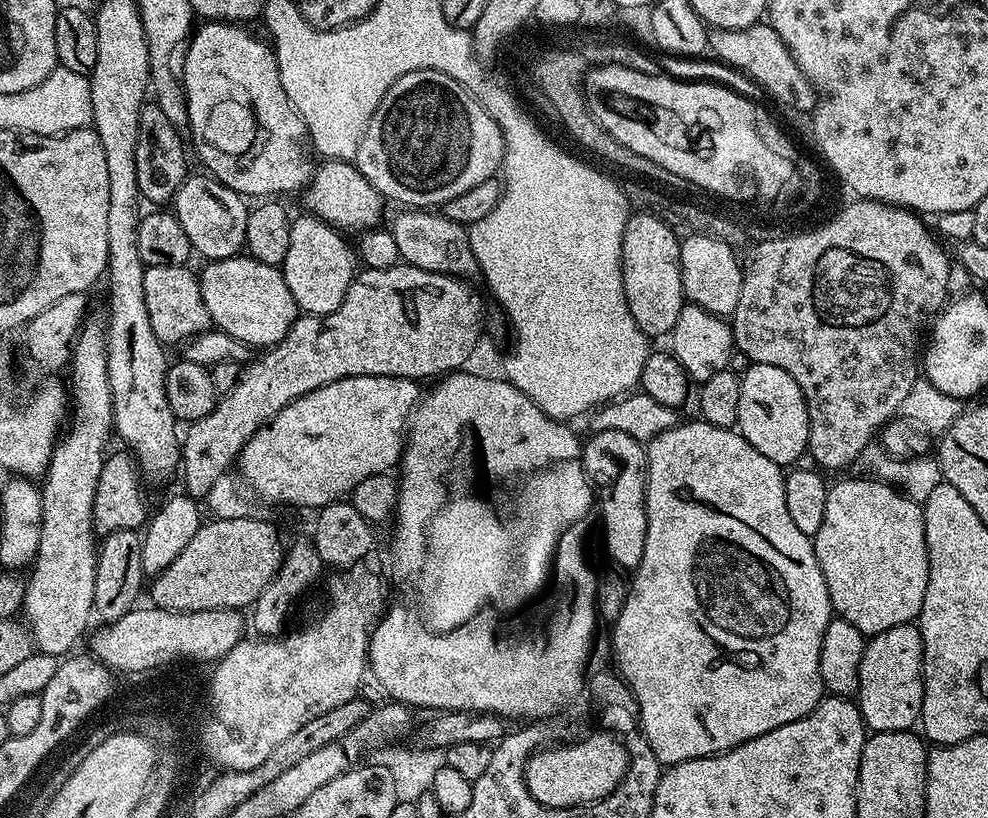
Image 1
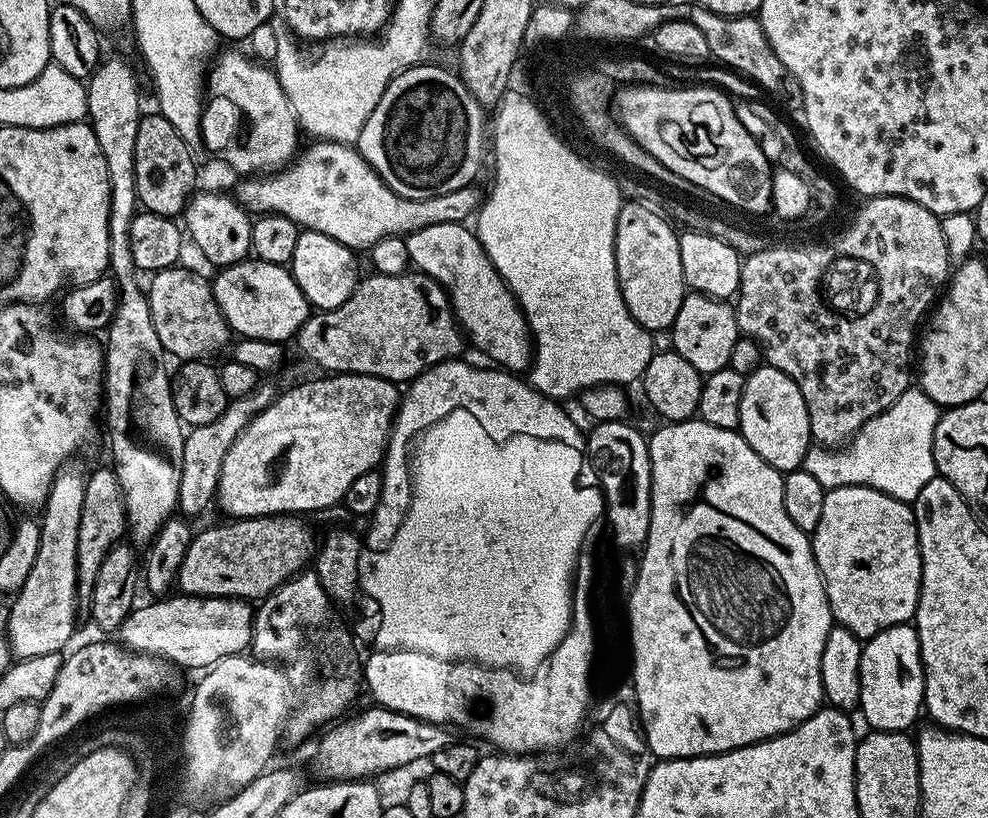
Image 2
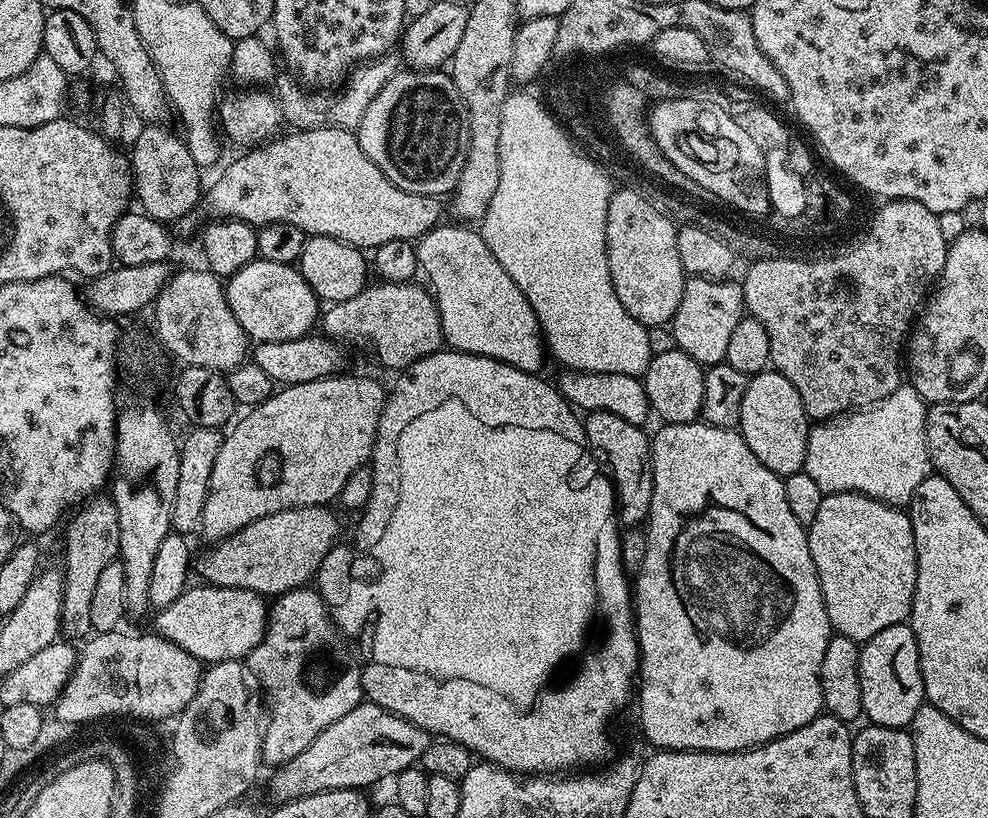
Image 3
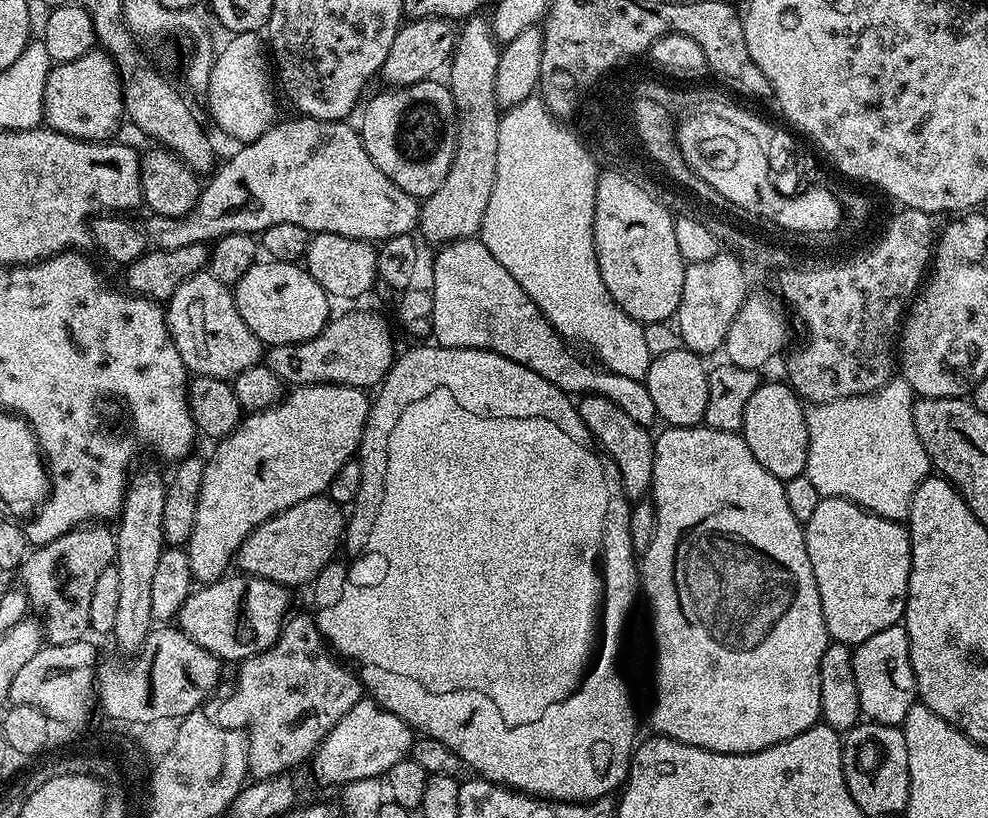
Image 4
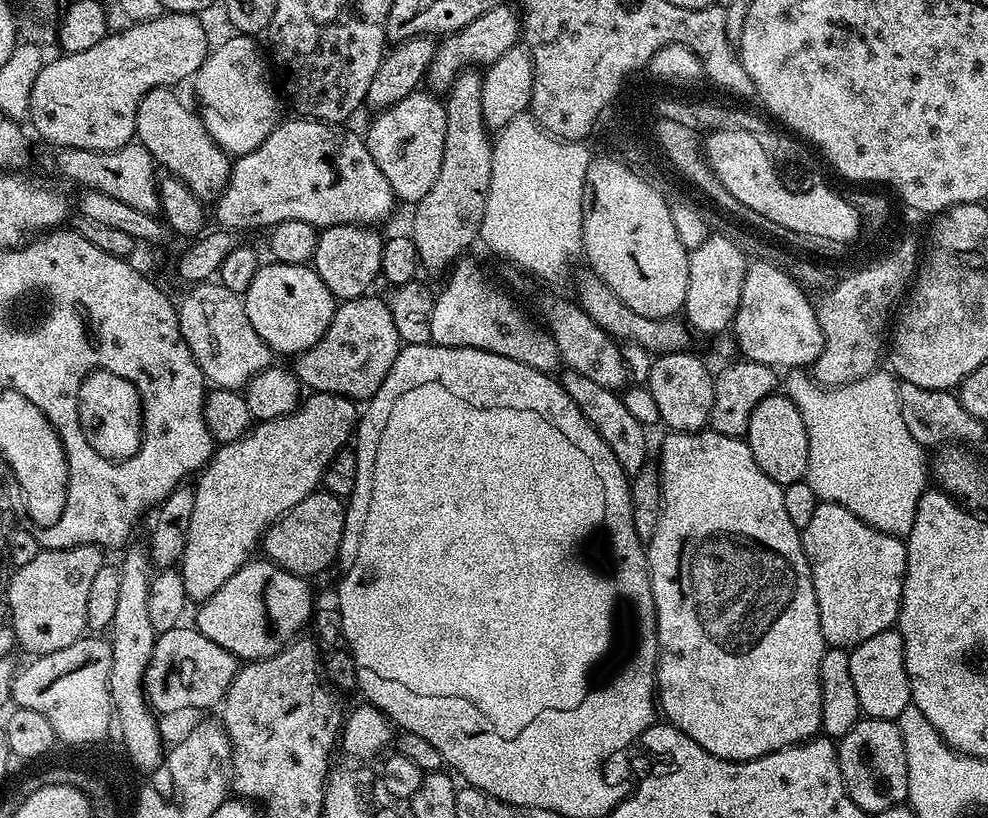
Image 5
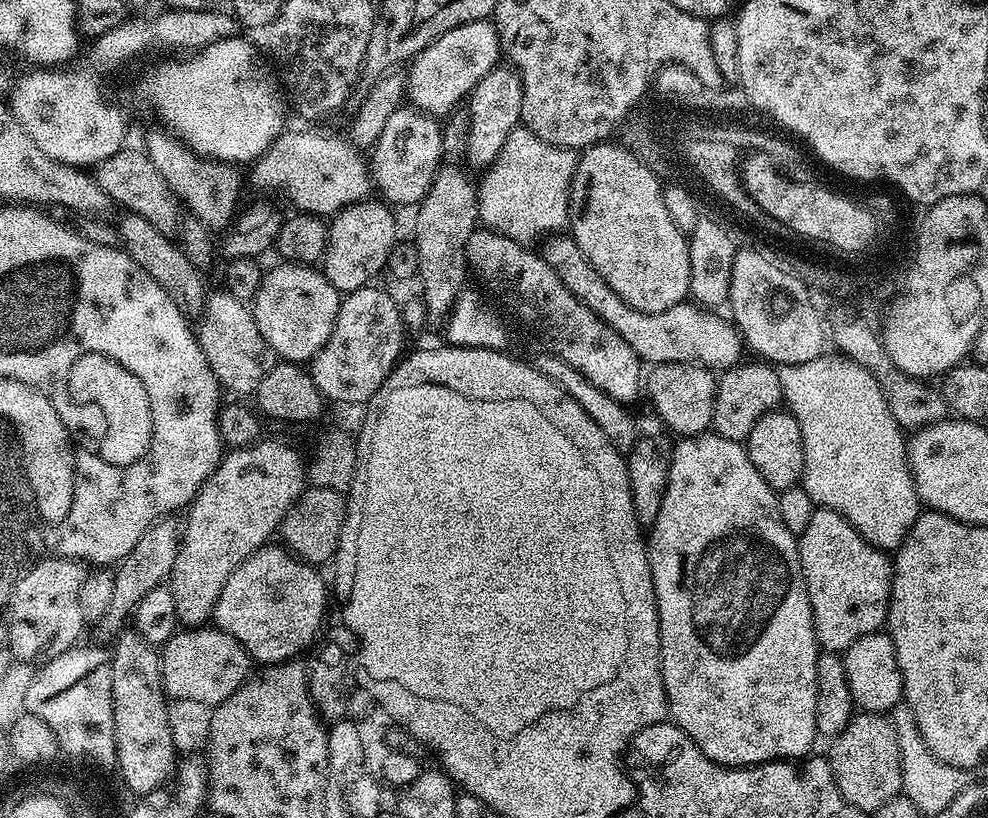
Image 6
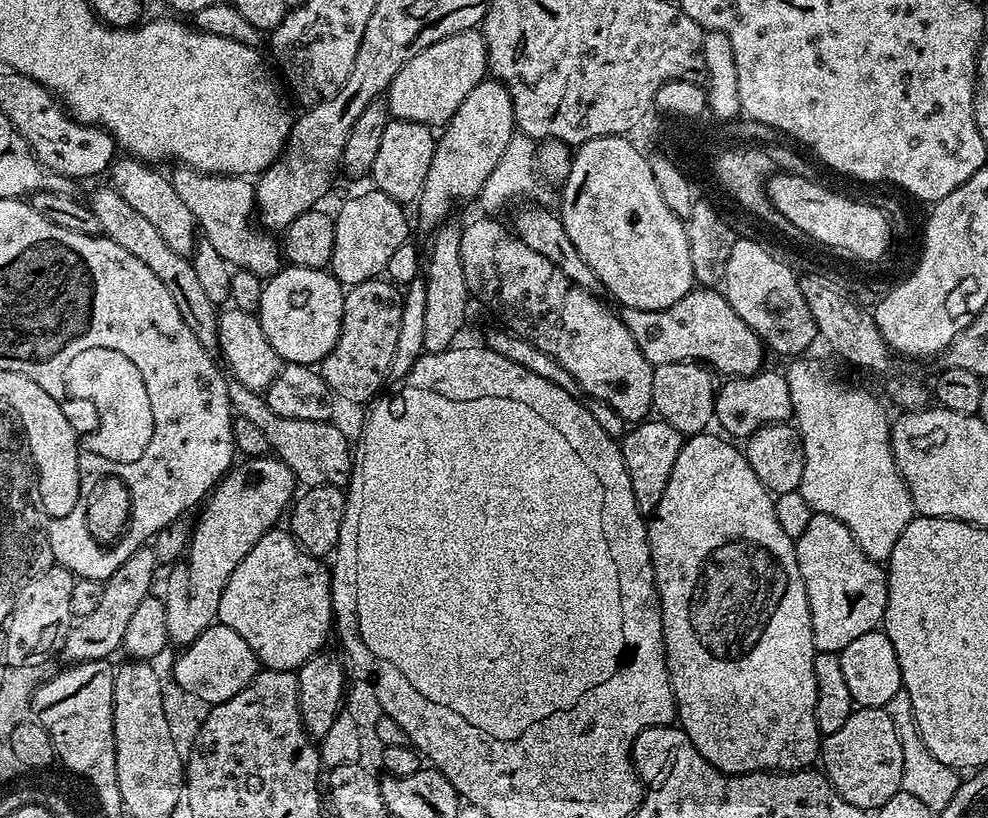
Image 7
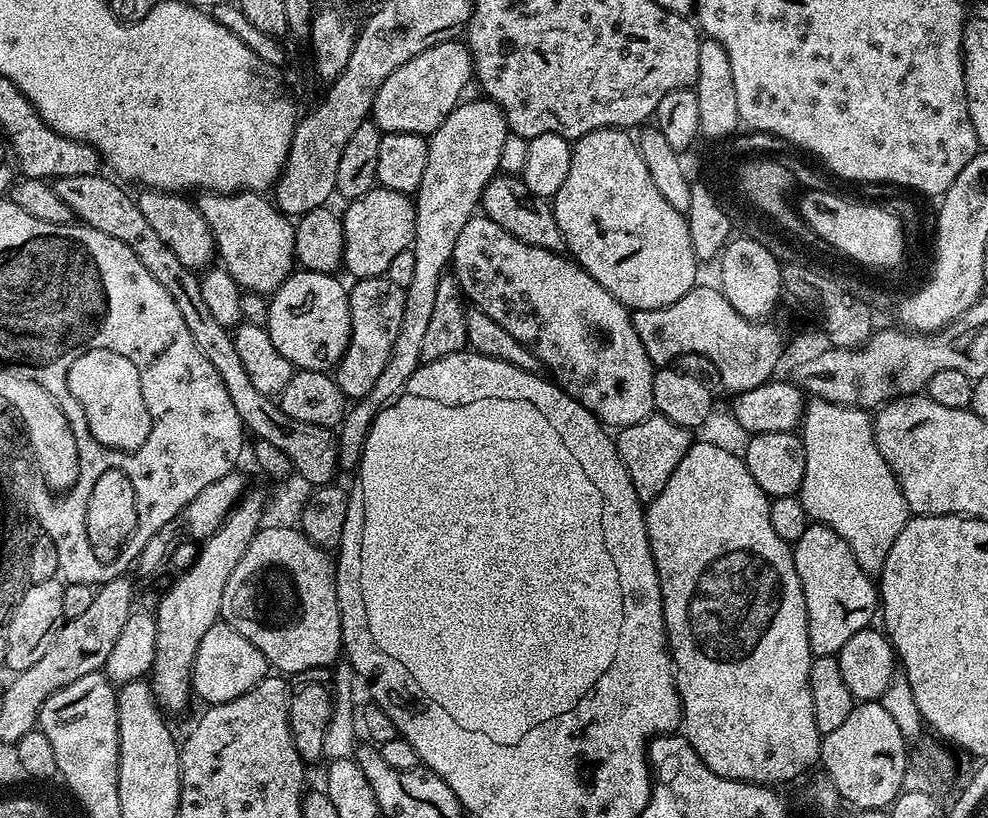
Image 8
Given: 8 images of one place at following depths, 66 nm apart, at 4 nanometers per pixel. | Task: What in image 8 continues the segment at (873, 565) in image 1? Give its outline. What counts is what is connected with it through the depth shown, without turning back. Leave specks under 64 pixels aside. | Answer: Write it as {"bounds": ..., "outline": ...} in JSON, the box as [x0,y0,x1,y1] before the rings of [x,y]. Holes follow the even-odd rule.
{"bounds":[791,523,877,657],"outline":[[[809,523],[806,534],[791,545],[791,550],[806,598],[810,650],[813,657],[835,656],[858,630],[869,627],[875,616],[877,619],[877,581],[858,566],[850,546],[826,524]]]}

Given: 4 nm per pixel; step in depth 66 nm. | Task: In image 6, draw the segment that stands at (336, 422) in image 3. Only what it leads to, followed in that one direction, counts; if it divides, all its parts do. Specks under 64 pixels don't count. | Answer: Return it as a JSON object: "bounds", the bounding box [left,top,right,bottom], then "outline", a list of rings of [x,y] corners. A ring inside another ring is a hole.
{"bounds":[170,438,305,626],"outline":[[[261,438],[249,448],[231,449],[221,459],[220,465],[212,471],[210,478],[206,478],[200,493],[192,499],[187,509],[188,522],[183,523],[180,549],[174,558],[170,587],[181,625],[204,626],[212,620],[212,611],[222,594],[222,586],[230,582],[230,574],[234,574],[234,570],[238,570],[238,566],[242,566],[250,554],[265,547],[272,535],[277,535],[280,524],[297,498],[304,493],[305,487],[305,457],[300,457],[299,450],[284,440]]]}

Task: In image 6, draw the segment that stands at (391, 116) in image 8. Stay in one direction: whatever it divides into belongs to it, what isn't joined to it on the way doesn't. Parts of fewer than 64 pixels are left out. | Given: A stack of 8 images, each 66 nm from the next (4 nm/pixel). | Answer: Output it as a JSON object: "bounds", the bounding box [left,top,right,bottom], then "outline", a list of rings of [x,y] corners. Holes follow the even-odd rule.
{"bounds":[405,20,502,118],"outline":[[[475,20],[472,23],[463,23],[462,26],[455,27],[454,30],[447,31],[446,34],[440,35],[438,39],[435,39],[434,42],[430,43],[419,53],[419,55],[413,57],[411,64],[409,65],[410,70],[407,69],[406,72],[406,85],[405,85],[405,93],[409,103],[419,109],[421,112],[425,112],[428,115],[432,115],[437,118],[445,117],[449,115],[452,111],[457,109],[457,104],[460,103],[468,96],[471,95],[473,89],[476,88],[478,82],[481,81],[482,78],[486,76],[490,72],[490,70],[494,67],[497,67],[501,63],[502,60],[502,49],[500,46],[500,35],[496,33],[495,25],[489,20]]]}

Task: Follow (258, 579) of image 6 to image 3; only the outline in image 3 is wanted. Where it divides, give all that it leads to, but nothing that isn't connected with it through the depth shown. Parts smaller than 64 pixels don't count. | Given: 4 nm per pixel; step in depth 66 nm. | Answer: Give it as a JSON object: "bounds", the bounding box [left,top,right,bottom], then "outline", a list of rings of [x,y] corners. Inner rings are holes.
{"bounds":[155,584,269,665],"outline":[[[212,584],[199,587],[185,588],[175,602],[159,609],[155,613],[155,631],[209,665],[219,660],[243,661],[268,630],[269,601],[259,592],[245,588],[216,588]]]}

